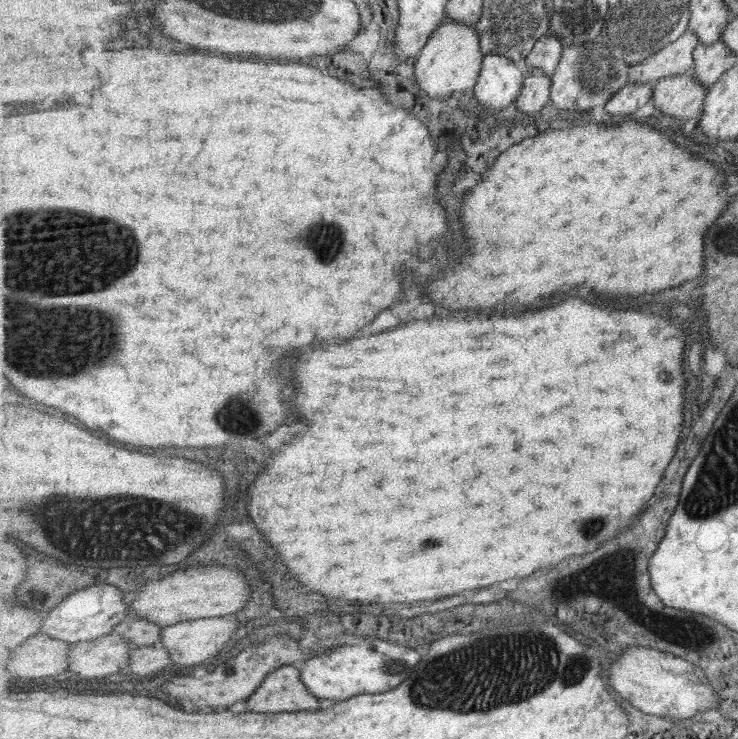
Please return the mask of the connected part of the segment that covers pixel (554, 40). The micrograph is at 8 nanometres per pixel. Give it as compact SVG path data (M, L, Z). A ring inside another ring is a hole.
M550 31L539 39L534 50L532 50L521 63L524 78L526 79L527 76L531 74L533 68L545 70L545 74L547 74L549 78L553 78L564 52L562 42L563 40L561 40L561 38L557 38L557 36L551 34Z

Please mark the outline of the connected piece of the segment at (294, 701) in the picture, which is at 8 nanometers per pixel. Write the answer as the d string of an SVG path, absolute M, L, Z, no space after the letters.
M285 665L270 672L258 691L246 701L245 712L315 712L325 709L326 705L303 683L302 672L298 666Z

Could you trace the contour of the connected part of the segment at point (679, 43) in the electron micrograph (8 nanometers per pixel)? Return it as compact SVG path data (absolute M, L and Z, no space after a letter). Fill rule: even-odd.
M687 30L674 44L656 52L650 59L632 65L630 83L656 84L667 76L690 73L696 66L695 49L699 45L699 36Z

